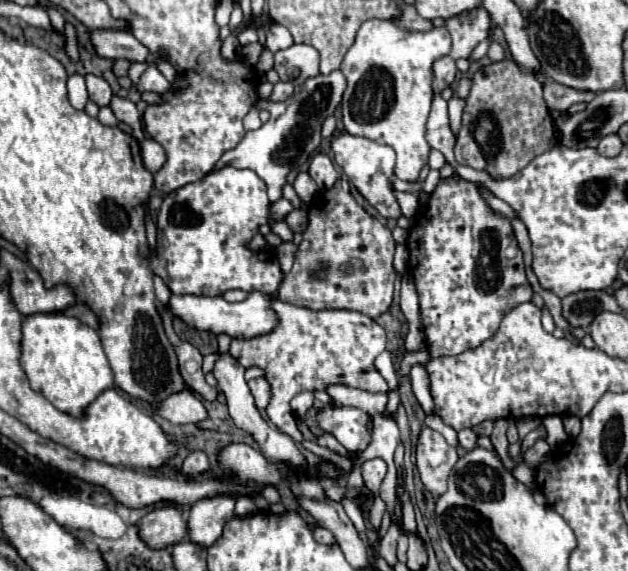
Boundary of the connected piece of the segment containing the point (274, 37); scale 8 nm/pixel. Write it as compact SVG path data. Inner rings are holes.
M271 25L267 29L265 47L272 53L286 49L291 45L293 45L293 37L291 37L291 33L289 33L287 27L283 27L283 25Z

